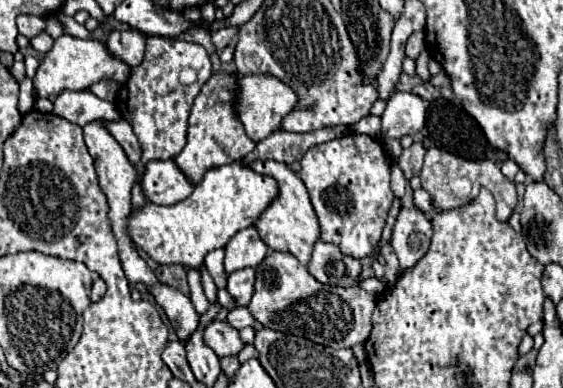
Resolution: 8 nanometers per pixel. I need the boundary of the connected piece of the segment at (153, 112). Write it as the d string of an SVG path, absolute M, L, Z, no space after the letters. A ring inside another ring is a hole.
M147 36L145 58L139 66L131 70L129 80L123 84L123 90L117 96L119 100L115 100L115 108L125 120L129 120L133 132L139 138L143 164L147 164L149 160L175 158L183 150L187 142L189 110L201 86L209 80L209 76L211 76L211 62L207 50L201 44ZM183 68L193 68L197 72L197 80L193 84L185 86L179 82L179 72Z

